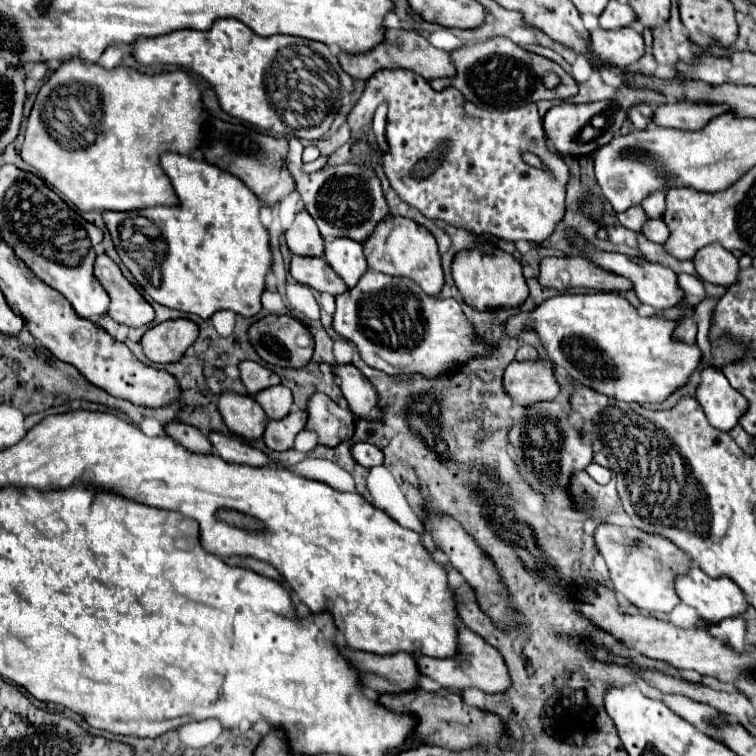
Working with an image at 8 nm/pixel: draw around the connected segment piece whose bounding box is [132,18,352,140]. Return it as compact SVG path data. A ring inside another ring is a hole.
M220 18L212 24L210 30L174 30L156 38L140 38L134 42L132 56L138 64L150 66L154 62L164 62L172 66L180 66L184 70L192 70L200 74L216 92L220 108L240 118L256 128L276 132L276 134L292 134L298 138L318 140L322 138L336 116L342 96L350 94L352 78L340 68L338 58L330 52L330 48L322 42L274 34L268 38L256 36L248 26L244 26L236 18Z

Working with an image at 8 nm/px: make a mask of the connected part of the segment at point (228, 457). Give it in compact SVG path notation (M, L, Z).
M212 432L208 438L210 438L216 454L218 454L220 458L224 458L226 462L246 464L246 466L254 466L254 468L262 468L262 466L272 466L272 464L276 464L268 454L264 454L264 452L258 450L258 448L252 448L252 446L250 446L248 442L244 442L244 440L228 438L228 436L222 436L222 434L218 434L218 432Z

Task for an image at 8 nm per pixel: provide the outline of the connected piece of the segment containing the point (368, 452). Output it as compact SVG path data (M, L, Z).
M366 442L352 444L352 456L358 464L362 464L366 468L374 468L384 462L384 452L380 448L376 448L374 444L366 444Z

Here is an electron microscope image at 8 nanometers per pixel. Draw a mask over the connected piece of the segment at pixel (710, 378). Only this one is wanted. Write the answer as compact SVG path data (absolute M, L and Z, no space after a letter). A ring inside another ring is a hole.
M716 368L700 372L700 384L696 388L696 400L702 406L706 418L718 430L728 432L738 424L740 414L746 410L746 398L730 386L726 376Z

